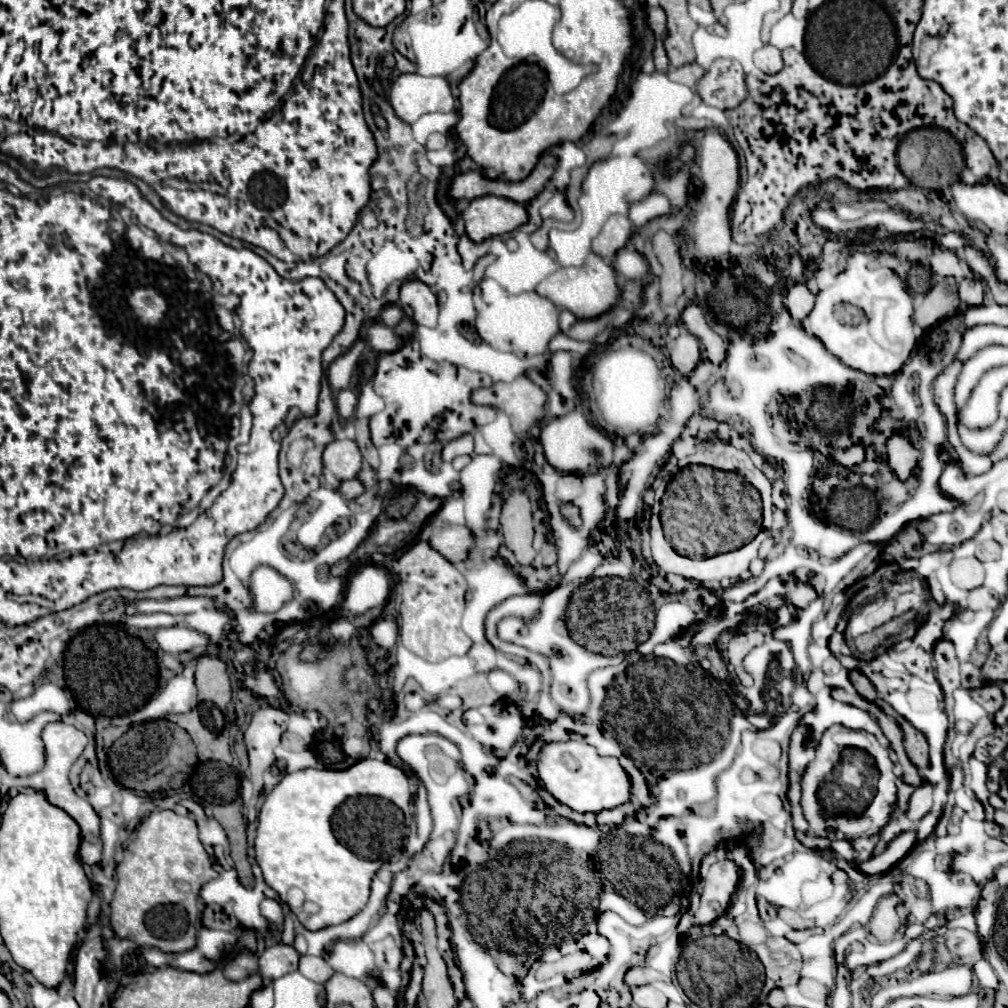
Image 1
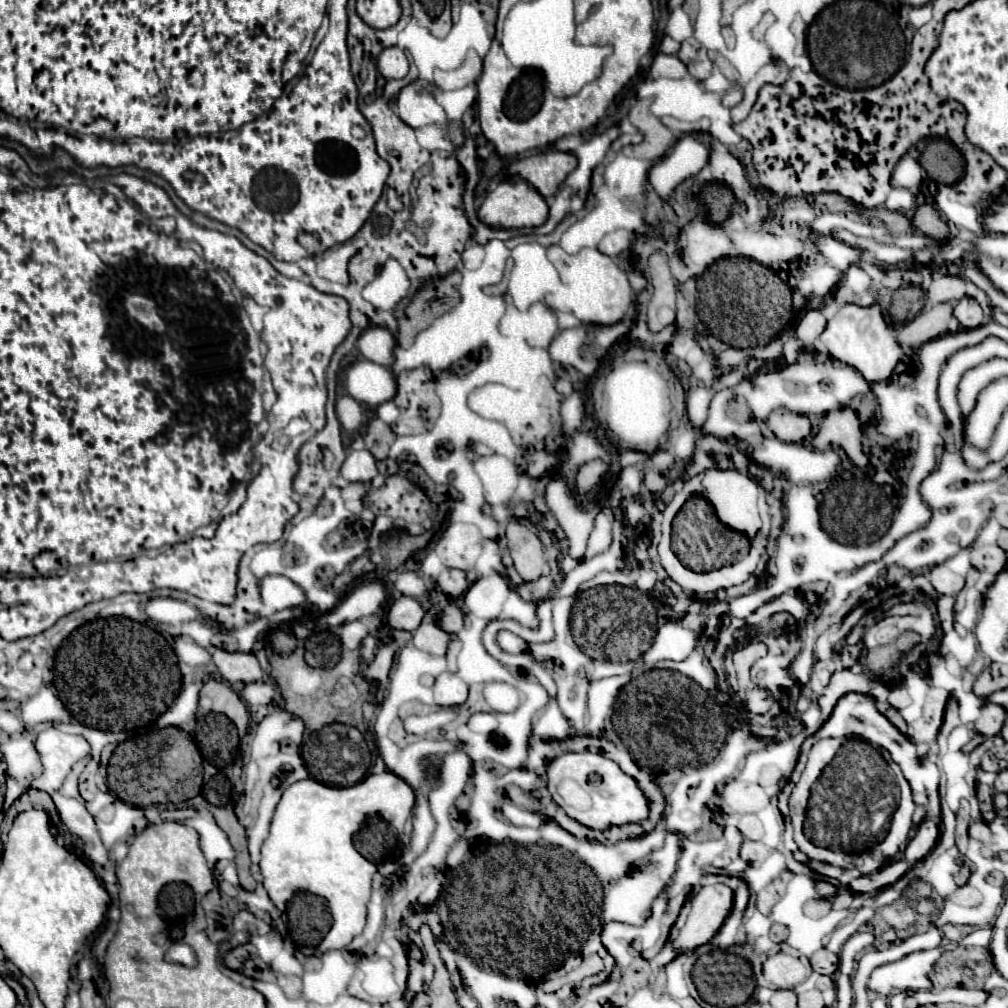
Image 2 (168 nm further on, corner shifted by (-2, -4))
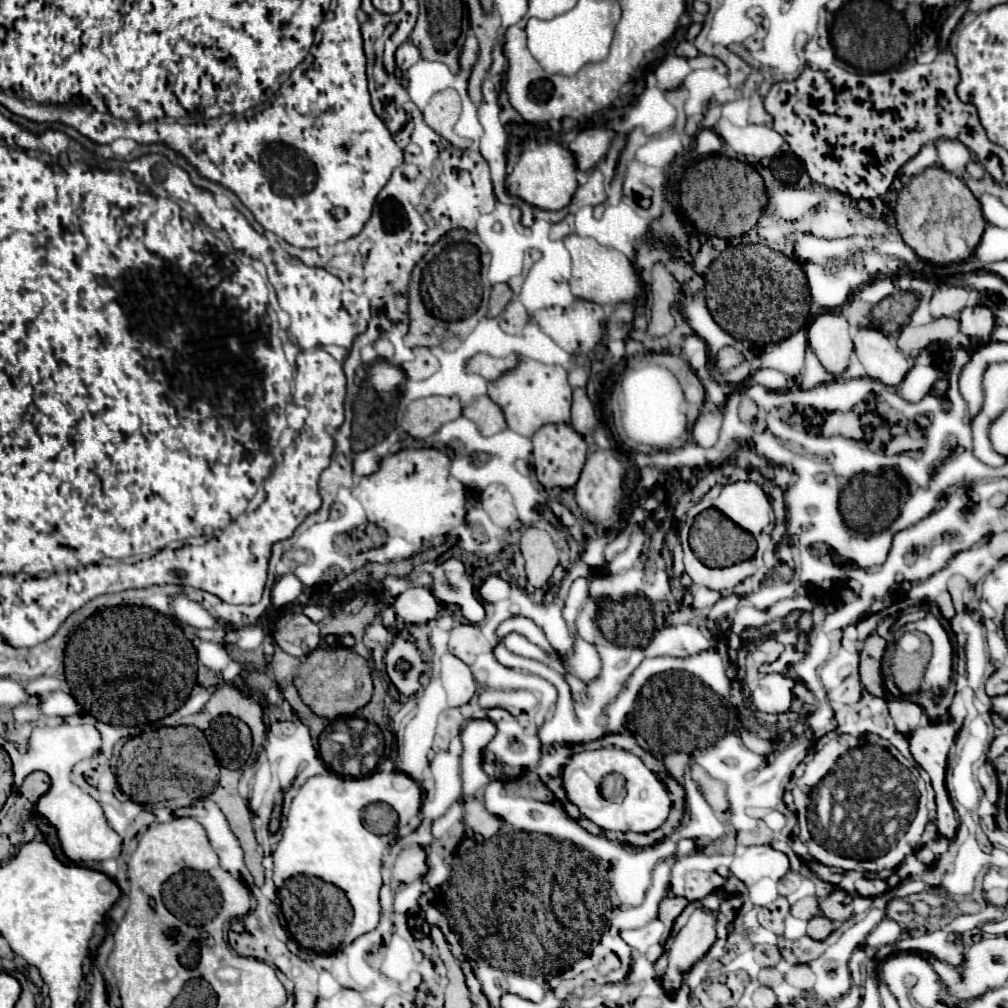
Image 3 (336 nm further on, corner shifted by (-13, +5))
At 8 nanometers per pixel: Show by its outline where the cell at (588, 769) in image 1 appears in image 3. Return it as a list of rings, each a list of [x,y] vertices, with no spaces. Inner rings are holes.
[[[600,748],[600,750],[592,750],[592,752],[580,752],[574,754],[568,762],[568,766],[564,768],[564,790],[568,800],[578,806],[578,810],[592,820],[594,824],[598,824],[602,830],[620,830],[620,832],[652,832],[656,828],[660,828],[672,808],[670,796],[666,786],[654,776],[652,770],[646,768],[646,764],[624,750],[618,748]],[[606,774],[622,774],[626,778],[626,798],[622,800],[622,804],[614,804],[602,798],[602,794],[598,792],[598,782],[602,776]]]

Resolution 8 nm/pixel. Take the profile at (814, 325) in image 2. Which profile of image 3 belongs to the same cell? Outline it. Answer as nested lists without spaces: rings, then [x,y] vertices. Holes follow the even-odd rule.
[[[826,312],[818,316],[808,328],[810,348],[816,352],[820,364],[834,376],[842,374],[854,350],[850,324],[842,314]]]

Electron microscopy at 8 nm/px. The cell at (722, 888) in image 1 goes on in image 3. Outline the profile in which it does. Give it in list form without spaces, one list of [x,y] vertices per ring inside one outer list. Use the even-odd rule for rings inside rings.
[[[694,910],[686,926],[672,940],[668,952],[668,968],[662,976],[662,988],[666,994],[674,994],[682,986],[682,978],[700,962],[710,946],[716,942],[714,930],[716,914],[708,910]]]

